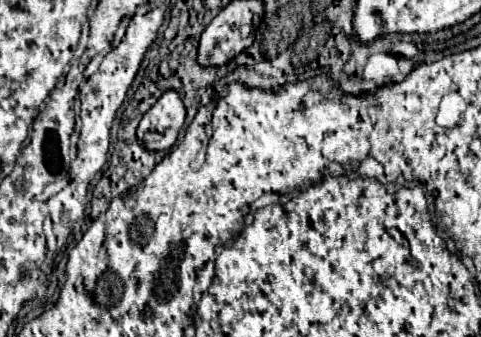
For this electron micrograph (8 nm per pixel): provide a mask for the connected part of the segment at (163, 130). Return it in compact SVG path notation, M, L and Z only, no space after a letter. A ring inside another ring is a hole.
M168 90L140 120L138 140L148 150L168 150L176 142L178 132L184 126L184 118L186 118L186 106L180 94L176 90ZM148 132L158 132L158 138L144 142L144 136Z

